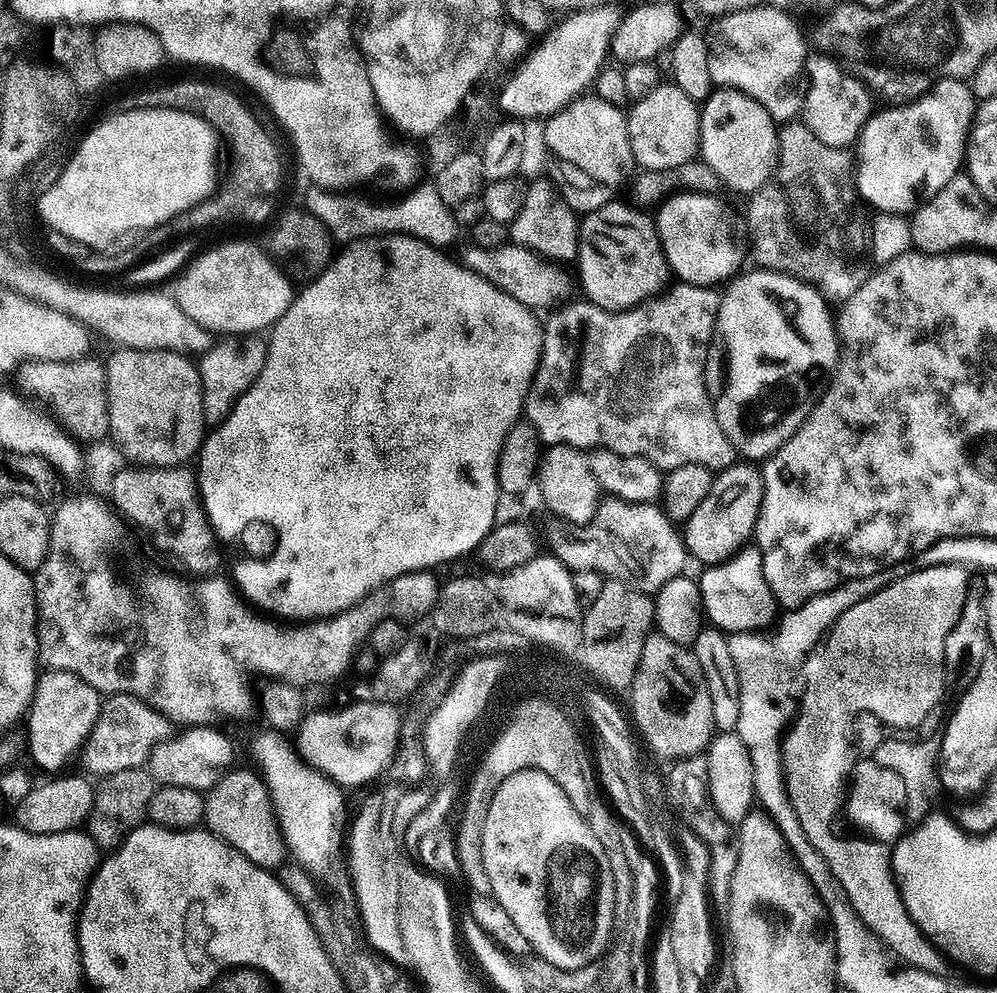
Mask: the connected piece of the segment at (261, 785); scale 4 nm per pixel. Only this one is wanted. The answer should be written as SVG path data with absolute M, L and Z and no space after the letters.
M236 766L225 772L213 788L207 789L204 796L203 827L250 858L254 866L276 870L285 863L289 855L288 843L280 829L280 819L276 816L268 786L256 772L255 774L248 768Z

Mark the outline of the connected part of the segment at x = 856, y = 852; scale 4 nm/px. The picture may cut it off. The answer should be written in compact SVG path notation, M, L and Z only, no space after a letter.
M944 564L909 571L902 579L870 594L870 598L854 602L850 610L846 610L832 623L832 629L823 637L819 647L807 653L809 665L820 665L809 674L804 684L804 693L799 693L798 707L782 737L780 761L784 767L784 785L794 806L794 814L798 814L798 822L802 822L806 838L810 838L810 846L822 854L826 866L830 866L834 878L840 883L840 889L844 891L844 897L848 899L848 905L858 914L858 918L862 918L862 922L882 941L889 953L903 961L907 967L947 977L950 967L948 957L916 925L914 918L910 918L905 909L900 908L900 900L896 900L896 891L900 887L896 885L896 878L888 876L888 860L892 856L890 848L880 848L880 841L871 844L867 838L851 836L849 840L835 840L828 832L828 820L832 820L832 812L840 808L838 786L844 788L844 776L848 776L848 772L858 773L862 770L854 766L851 749L842 739L846 730L846 726L842 726L842 718L847 718L848 712L864 712L864 708L868 708L868 712L876 712L876 716L884 716L884 720L892 720L892 724L911 725L920 720L926 706L932 705L933 698L938 695L940 643L944 632L948 632L948 624L952 624L952 620L944 620L944 572Z

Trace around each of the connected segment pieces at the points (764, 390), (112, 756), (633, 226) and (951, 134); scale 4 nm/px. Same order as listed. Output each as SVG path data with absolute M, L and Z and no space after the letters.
M755 271L737 275L720 297L715 335L719 343L720 340L724 343L728 373L724 376L724 388L717 392L715 389L714 407L718 426L722 426L737 453L749 461L763 462L797 432L802 422L806 422L828 389L828 381L840 362L840 342L833 313L828 313L829 301L817 288L781 272Z
M130 694L108 696L100 705L100 717L82 749L84 764L96 778L118 774L118 770L145 767L149 754L173 732L173 721L153 708L147 700Z
M620 203L604 204L598 210L587 213L579 221L576 241L574 267L580 275L580 288L584 291L583 299L587 303L605 308L608 312L625 312L627 308L636 307L643 300L651 300L670 280L668 259L662 250L662 242L658 238L655 219L649 213L648 216L644 213L647 211L631 203L630 205Z
M960 78L937 80L927 92L912 98L916 100L909 104L900 104L885 112L877 111L868 117L860 138L854 145L854 183L861 201L869 209L876 208L872 210L894 216L911 214L920 207L922 201L938 194L938 190L942 190L942 186L946 186L950 178L958 175L966 160L972 117L978 111L978 101L973 89L964 84L967 83Z

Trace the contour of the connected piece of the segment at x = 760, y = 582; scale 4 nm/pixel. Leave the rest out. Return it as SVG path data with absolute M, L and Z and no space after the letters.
M745 546L721 564L705 567L698 577L698 583L705 617L713 625L722 626L725 633L767 629L777 615L778 605L762 574L762 554L755 546Z

